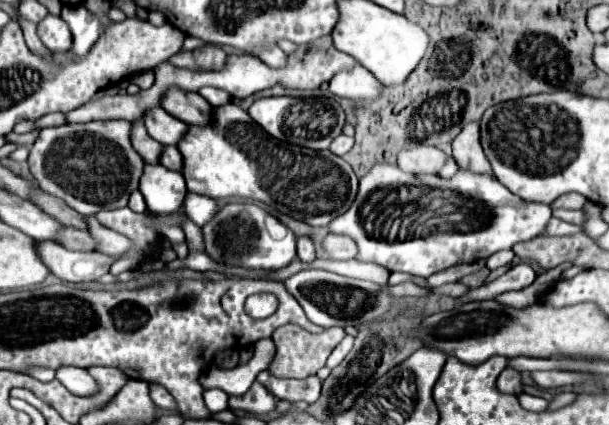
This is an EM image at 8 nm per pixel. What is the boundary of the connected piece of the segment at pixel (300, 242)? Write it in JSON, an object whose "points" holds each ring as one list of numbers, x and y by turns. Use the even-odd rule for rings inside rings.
{"points":[[299,236,297,238,297,256,305,264,311,264,315,260,315,246,313,246,313,240,309,236]]}

